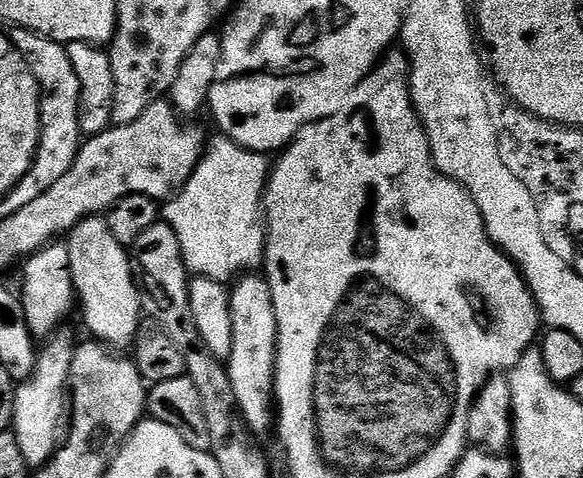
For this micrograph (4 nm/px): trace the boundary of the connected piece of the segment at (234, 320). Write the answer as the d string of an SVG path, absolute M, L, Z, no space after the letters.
M242 275L236 278L235 284L229 289L229 302L233 338L227 368L231 391L235 391L237 408L245 418L246 425L254 430L265 429L268 425L270 428L275 417L273 380L277 370L277 320L271 287L264 276Z

